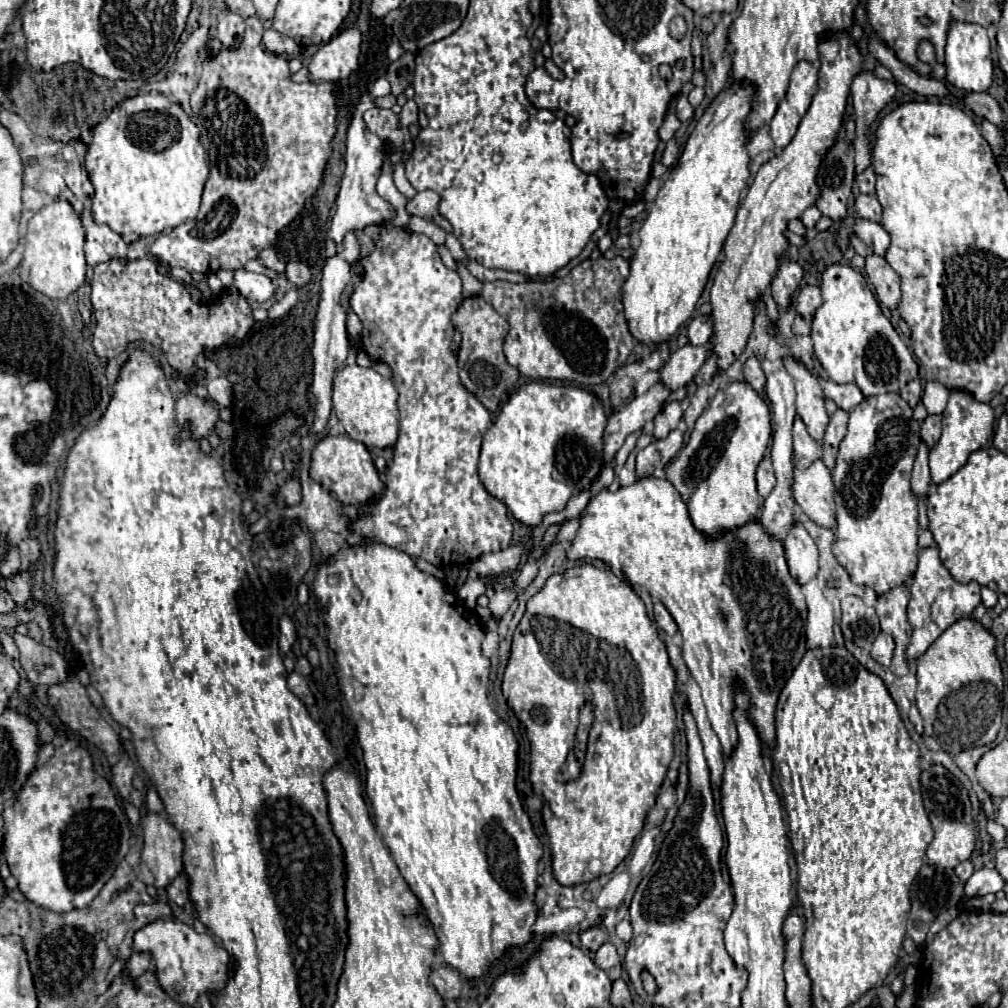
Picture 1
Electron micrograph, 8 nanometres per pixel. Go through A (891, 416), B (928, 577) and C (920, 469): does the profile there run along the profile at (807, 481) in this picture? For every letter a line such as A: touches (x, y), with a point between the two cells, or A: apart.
A: touches (833, 500)
B: apart
C: apart

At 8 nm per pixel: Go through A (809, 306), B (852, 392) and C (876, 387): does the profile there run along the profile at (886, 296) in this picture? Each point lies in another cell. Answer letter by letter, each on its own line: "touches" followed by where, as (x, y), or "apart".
A: apart
B: apart
C: touches (872, 290)

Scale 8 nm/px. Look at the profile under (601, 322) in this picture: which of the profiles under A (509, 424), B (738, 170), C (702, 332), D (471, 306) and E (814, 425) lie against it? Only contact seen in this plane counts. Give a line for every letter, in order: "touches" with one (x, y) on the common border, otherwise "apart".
A: touches (557, 382)
B: touches (624, 315)
C: apart
D: touches (506, 334)
E: apart

